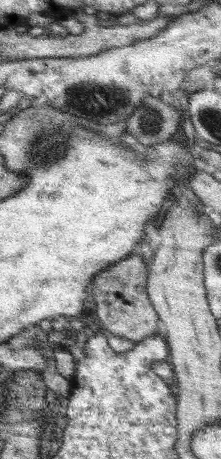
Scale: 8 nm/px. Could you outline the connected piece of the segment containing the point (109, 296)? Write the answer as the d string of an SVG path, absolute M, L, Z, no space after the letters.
M139 254L127 256L125 260L105 268L105 272L93 276L93 282L90 284L90 292L92 292L97 306L95 314L102 322L103 328L132 343L157 334L157 324L159 324L160 318L157 318L157 314L153 310L154 306L151 306L152 302L149 302L150 298L147 298L148 292L145 292L147 266L145 266L143 258Z

